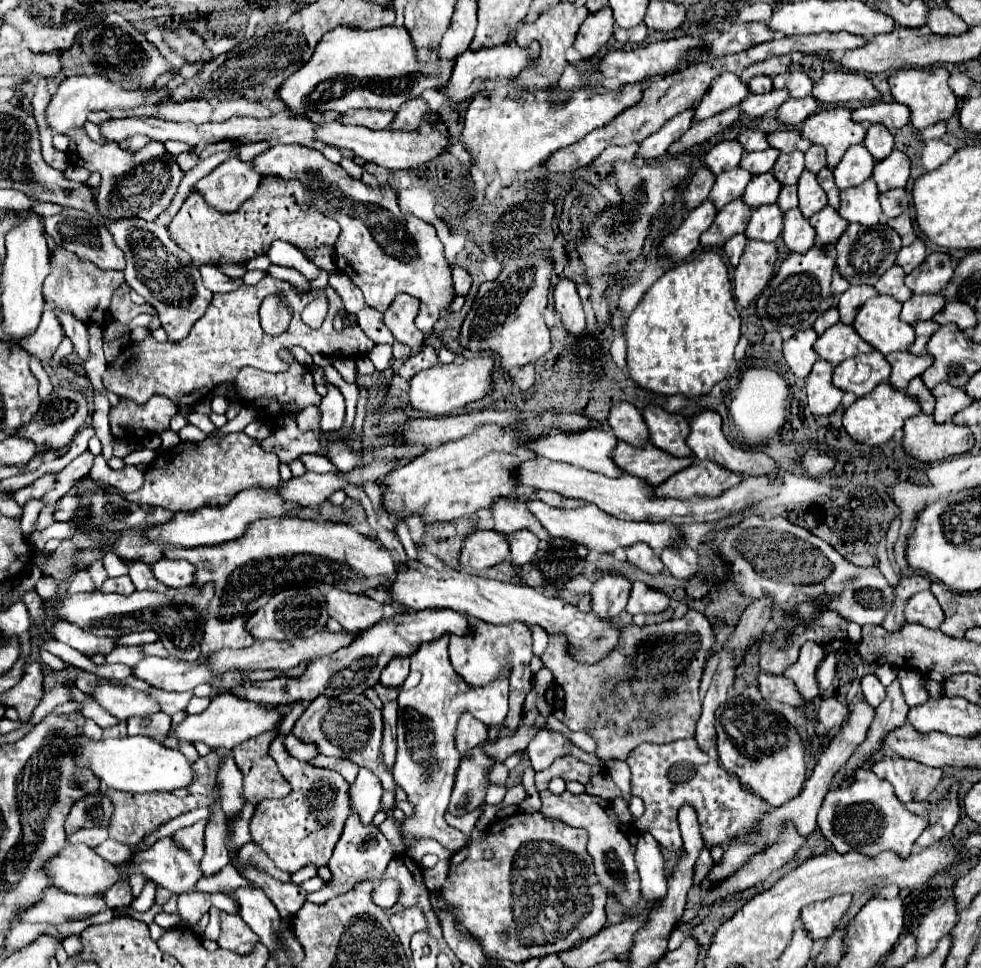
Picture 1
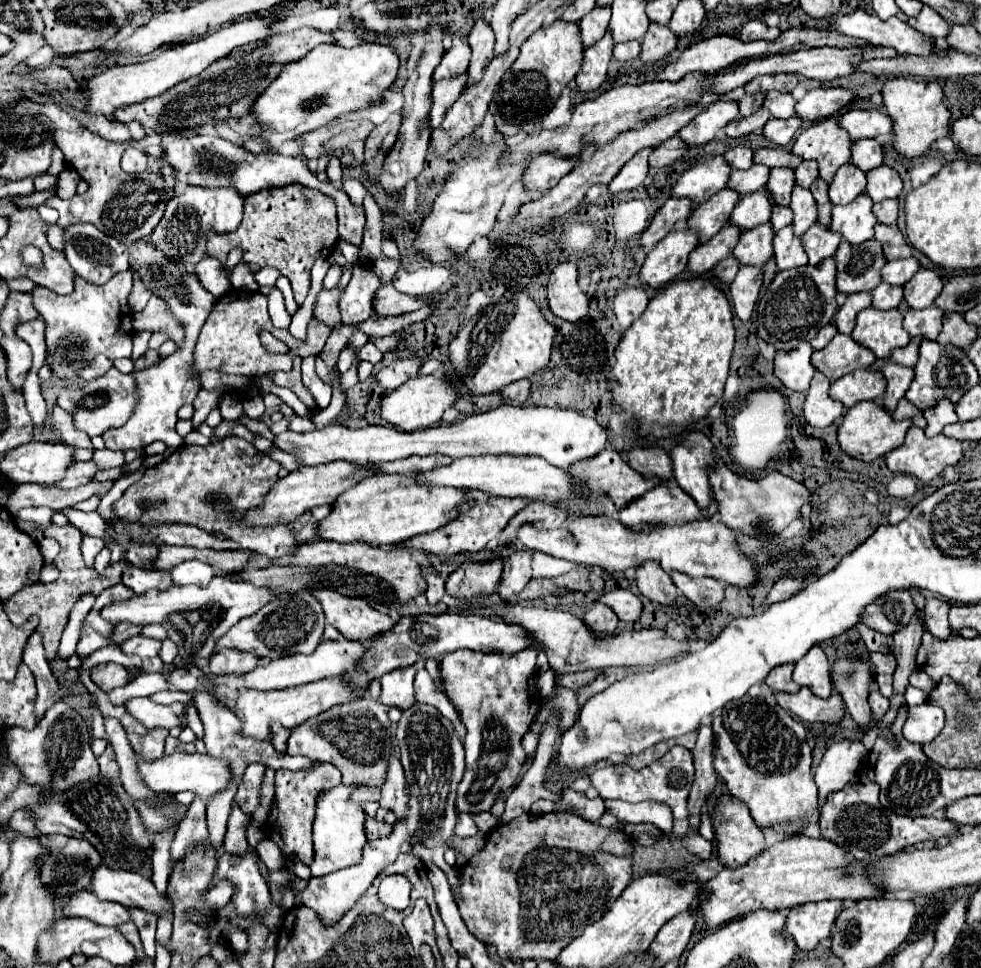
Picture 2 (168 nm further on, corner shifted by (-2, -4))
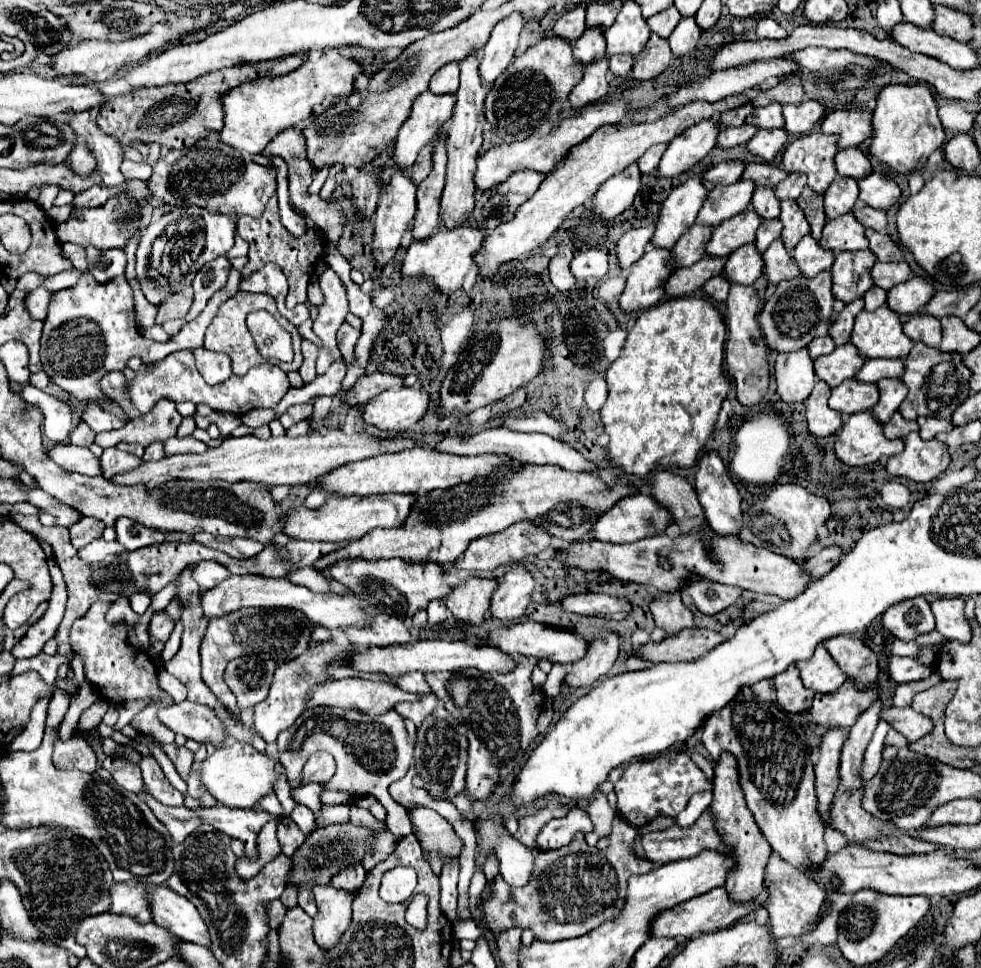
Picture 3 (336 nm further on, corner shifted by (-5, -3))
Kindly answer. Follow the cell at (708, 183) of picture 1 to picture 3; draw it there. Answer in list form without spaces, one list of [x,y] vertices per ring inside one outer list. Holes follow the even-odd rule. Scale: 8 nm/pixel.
[[[655,224],[635,228],[623,234],[623,238],[615,246],[621,268],[629,268],[633,262],[637,262],[645,254],[647,244],[651,242],[651,234],[655,234]]]

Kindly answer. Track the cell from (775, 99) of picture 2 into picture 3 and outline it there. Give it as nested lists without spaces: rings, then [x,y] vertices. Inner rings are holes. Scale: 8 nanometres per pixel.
[[[771,102],[771,106],[759,106],[751,114],[751,124],[759,128],[783,128],[783,104]]]

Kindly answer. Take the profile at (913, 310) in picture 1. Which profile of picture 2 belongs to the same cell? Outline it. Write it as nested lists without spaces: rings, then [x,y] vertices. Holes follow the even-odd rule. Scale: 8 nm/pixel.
[[[938,307],[908,309],[904,315],[904,329],[910,337],[934,341],[942,331],[942,311]]]

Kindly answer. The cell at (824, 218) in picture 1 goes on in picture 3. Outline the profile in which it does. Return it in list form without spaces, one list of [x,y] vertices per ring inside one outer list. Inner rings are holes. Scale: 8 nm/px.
[[[807,234],[807,236],[803,236],[801,242],[795,246],[793,258],[797,260],[801,272],[811,278],[811,276],[815,276],[815,274],[831,268],[833,258],[835,258],[835,252],[833,252],[833,250],[823,250],[823,248],[819,246],[819,242]]]

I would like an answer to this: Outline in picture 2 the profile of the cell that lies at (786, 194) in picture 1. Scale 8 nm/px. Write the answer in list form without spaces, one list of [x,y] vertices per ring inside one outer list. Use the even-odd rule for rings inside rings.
[[[774,207],[772,209],[772,217],[770,217],[770,225],[774,231],[780,231],[782,227],[792,223],[792,211],[788,211],[788,207]]]

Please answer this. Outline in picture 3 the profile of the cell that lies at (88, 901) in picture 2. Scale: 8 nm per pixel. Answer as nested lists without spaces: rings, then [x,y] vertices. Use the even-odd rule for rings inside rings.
[[[113,882],[109,912],[127,914],[139,922],[151,922],[151,910],[139,882]]]

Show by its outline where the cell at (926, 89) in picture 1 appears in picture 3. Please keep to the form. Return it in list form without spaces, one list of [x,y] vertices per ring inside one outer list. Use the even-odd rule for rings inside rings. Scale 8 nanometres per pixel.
[[[893,84],[885,86],[877,96],[877,108],[873,112],[873,140],[869,146],[869,152],[877,156],[877,160],[889,164],[893,170],[901,174],[909,174],[911,170],[917,170],[923,166],[923,162],[929,158],[929,154],[945,144],[945,132],[943,124],[937,116],[937,102],[925,84]]]

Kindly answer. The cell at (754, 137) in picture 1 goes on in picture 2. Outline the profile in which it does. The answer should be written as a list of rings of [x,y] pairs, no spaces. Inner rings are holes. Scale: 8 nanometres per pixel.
[[[736,145],[724,153],[724,161],[732,169],[750,169],[752,167],[752,149],[748,149],[744,145]]]

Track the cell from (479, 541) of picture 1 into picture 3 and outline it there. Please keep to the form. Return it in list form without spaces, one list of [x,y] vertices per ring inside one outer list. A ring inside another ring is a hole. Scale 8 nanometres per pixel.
[[[469,578],[461,586],[451,588],[445,604],[453,618],[463,624],[481,624],[491,608],[491,594],[497,578]]]

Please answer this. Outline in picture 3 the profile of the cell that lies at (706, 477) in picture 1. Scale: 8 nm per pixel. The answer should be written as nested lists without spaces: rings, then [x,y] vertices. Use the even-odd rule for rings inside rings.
[[[635,494],[635,496],[627,496],[619,500],[609,512],[605,512],[597,520],[589,536],[603,542],[613,542],[613,544],[629,544],[647,536],[661,534],[669,526],[671,526],[671,518],[667,518],[667,510],[663,510],[663,506],[659,506],[659,502],[655,502],[651,494]]]

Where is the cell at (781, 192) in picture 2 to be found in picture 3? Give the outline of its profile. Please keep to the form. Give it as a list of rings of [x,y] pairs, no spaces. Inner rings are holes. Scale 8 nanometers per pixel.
[[[757,186],[751,206],[755,208],[755,212],[761,218],[777,218],[781,202],[779,202],[779,198],[775,198],[773,186]]]

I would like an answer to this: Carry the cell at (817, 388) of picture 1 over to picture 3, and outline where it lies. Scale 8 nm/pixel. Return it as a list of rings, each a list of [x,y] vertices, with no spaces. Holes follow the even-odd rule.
[[[819,380],[811,392],[811,396],[805,400],[807,406],[807,424],[811,434],[815,436],[829,436],[839,432],[841,428],[841,414],[833,408],[829,408],[827,400],[829,400],[831,388]]]

